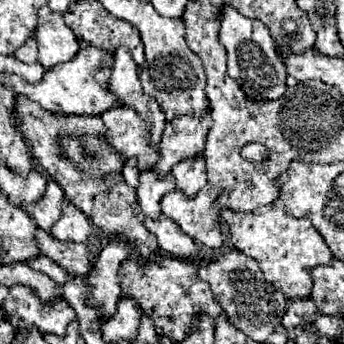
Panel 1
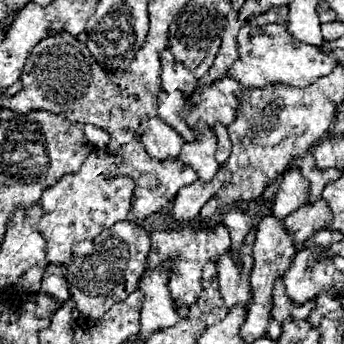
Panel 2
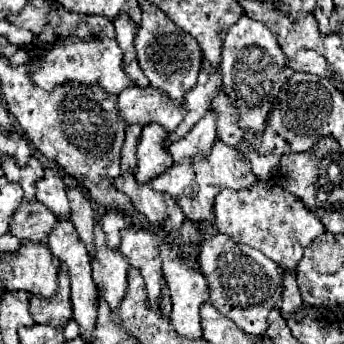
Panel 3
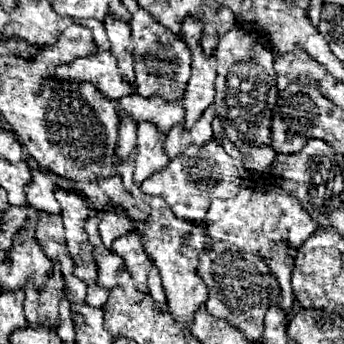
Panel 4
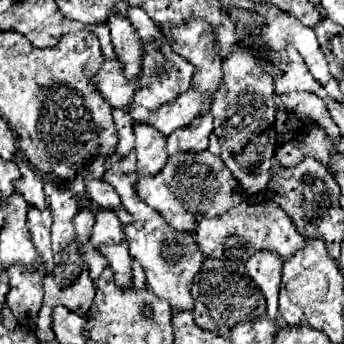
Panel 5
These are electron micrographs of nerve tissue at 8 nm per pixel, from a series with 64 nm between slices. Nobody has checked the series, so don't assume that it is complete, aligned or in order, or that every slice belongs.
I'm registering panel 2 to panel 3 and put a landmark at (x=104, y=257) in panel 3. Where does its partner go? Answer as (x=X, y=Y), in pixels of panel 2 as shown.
(x=241, y=248)

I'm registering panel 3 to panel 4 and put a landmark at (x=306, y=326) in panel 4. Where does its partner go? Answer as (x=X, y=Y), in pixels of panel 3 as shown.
(x=311, y=321)

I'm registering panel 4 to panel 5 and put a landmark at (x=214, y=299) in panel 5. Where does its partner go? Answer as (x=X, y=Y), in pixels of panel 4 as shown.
(x=230, y=284)

